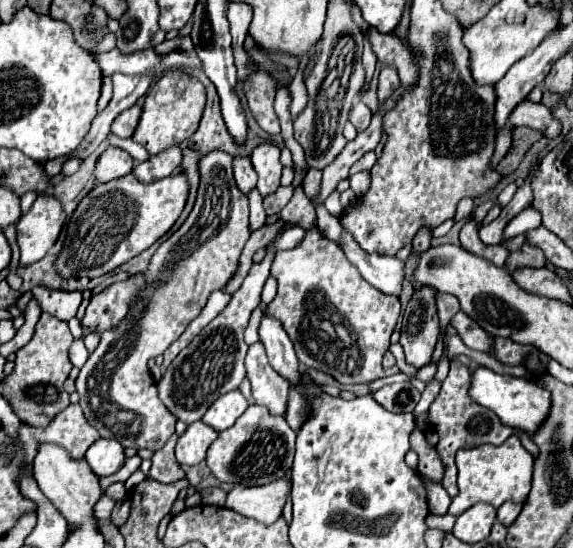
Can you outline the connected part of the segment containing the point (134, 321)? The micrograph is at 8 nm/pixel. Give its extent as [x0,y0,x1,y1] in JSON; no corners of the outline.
[75,151,249,449]

